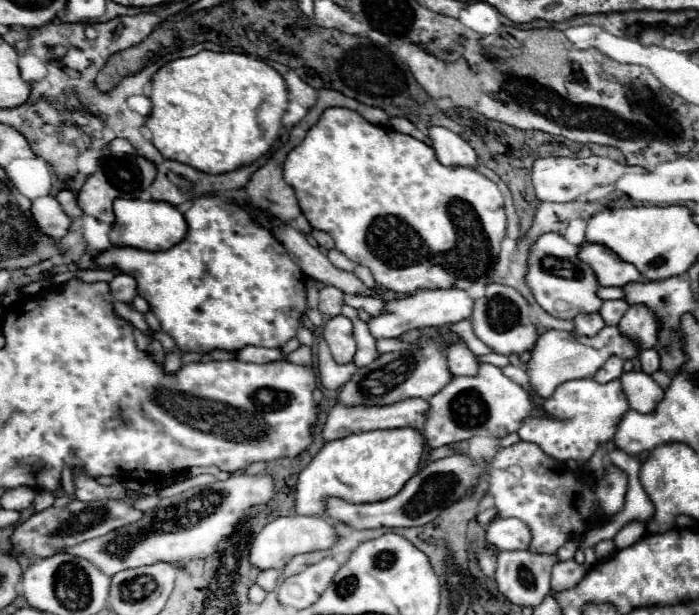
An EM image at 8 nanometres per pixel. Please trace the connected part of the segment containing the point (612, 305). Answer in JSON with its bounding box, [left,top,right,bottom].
[599,299,629,325]

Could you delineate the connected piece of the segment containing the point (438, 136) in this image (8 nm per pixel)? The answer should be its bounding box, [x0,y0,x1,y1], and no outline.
[429,127,477,167]

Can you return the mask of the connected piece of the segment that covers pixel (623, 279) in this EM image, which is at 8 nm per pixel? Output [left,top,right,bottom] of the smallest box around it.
[579,241,641,287]

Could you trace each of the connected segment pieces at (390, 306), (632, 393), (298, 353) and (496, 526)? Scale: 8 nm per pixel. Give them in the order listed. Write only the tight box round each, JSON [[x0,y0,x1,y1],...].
[[369,287,473,339],[621,371,663,413],[287,347,313,365],[487,517,531,551]]

